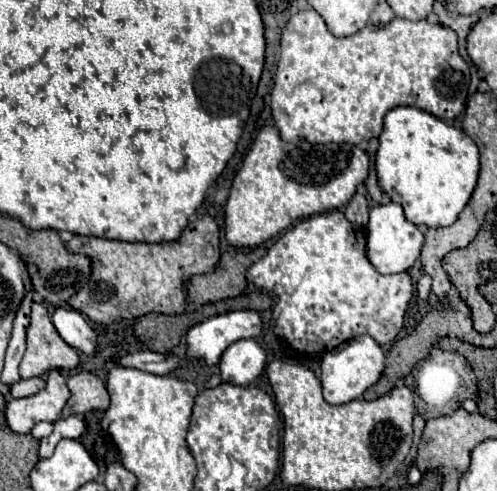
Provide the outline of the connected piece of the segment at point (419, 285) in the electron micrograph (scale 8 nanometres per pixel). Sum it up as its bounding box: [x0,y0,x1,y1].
[416,274,432,301]

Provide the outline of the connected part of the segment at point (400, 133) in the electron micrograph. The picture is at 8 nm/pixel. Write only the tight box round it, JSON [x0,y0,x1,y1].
[376,107,480,227]

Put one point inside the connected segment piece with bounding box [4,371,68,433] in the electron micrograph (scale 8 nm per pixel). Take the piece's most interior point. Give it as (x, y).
(21, 415)

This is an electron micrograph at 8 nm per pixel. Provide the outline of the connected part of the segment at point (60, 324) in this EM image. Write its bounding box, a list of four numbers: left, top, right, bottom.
[52,307,98,355]

